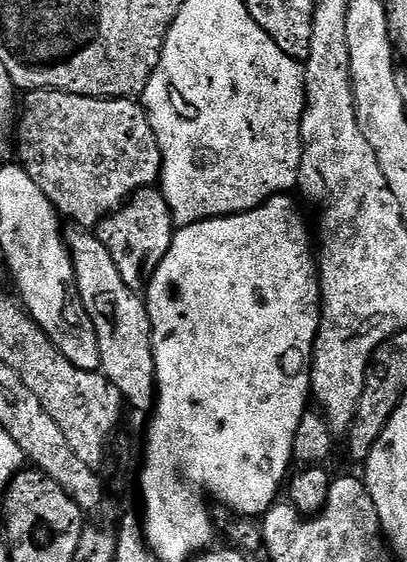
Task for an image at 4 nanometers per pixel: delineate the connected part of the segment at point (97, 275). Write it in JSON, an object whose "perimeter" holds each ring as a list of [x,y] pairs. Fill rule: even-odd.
{"perimeter":[[[70,229],[65,232],[66,247],[74,266],[76,285],[80,301],[92,317],[96,337],[100,345],[100,371],[116,389],[120,389],[123,400],[138,411],[153,412],[154,400],[158,394],[156,365],[152,349],[152,329],[146,300],[139,292],[124,285],[116,261],[108,254],[108,249],[90,229]]]}

